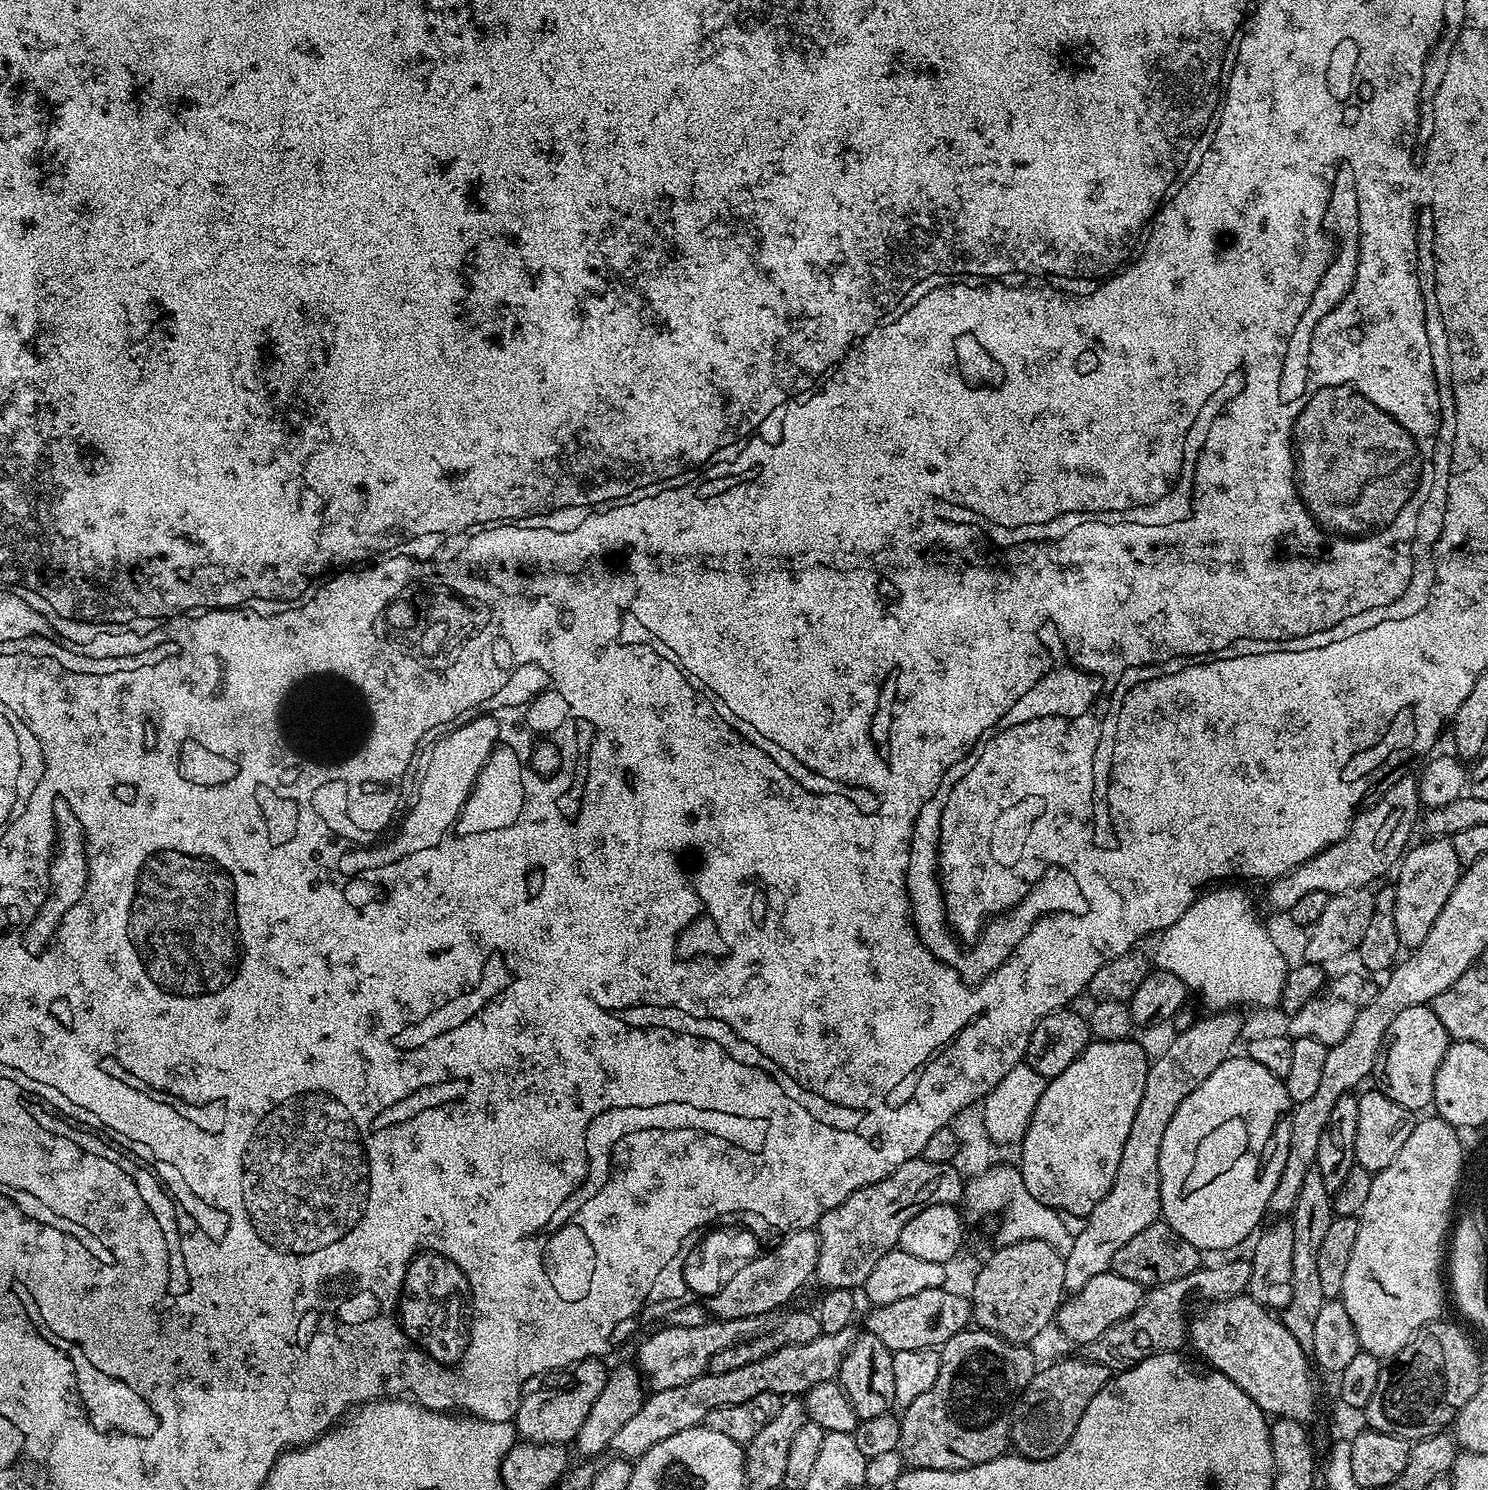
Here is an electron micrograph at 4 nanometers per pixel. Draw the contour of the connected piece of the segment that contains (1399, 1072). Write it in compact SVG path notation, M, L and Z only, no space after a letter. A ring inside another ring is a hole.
M1428 1004L1410 1006L1390 1022L1384 1035L1384 1043L1380 1053L1376 1055L1374 1069L1375 1087L1386 1098L1398 1102L1398 1106L1406 1106L1413 1114L1419 1108L1428 1108L1434 1094L1434 1074L1438 1072L1438 1062L1442 1062L1442 1054L1446 1054L1450 1037L1446 1026L1438 1022L1438 1014Z

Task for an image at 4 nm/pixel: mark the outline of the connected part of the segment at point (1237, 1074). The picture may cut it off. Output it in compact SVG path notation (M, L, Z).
M1244 1054L1224 1060L1222 1066L1174 1110L1174 1118L1170 1118L1170 1126L1166 1126L1162 1154L1158 1154L1163 1223L1178 1230L1186 1242L1204 1254L1236 1248L1248 1235L1251 1237L1261 1227L1260 1219L1268 1212L1270 1194L1274 1194L1274 1186L1278 1186L1278 1178L1282 1178L1282 1166L1286 1166L1293 1107L1284 1081L1270 1074L1266 1066L1258 1066L1258 1062Z

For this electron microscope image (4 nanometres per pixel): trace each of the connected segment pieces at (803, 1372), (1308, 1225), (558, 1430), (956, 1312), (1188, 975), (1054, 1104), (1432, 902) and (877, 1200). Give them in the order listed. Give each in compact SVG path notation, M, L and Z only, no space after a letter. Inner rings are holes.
M847 1327L840 1333L821 1334L805 1344L786 1342L776 1351L758 1358L758 1362L738 1366L738 1370L708 1372L686 1382L686 1386L652 1392L645 1399L642 1410L633 1414L622 1425L622 1430L614 1434L611 1451L621 1460L635 1462L642 1454L646 1454L646 1450L650 1450L650 1446L658 1446L658 1442L664 1441L665 1438L670 1438L681 1430L701 1427L707 1421L710 1410L718 1410L722 1406L738 1406L738 1402L750 1402L750 1398L755 1398L758 1394L778 1394L782 1398L796 1398L818 1386L818 1382L836 1380L842 1358L847 1354L853 1339L853 1329Z
M1317 1168L1307 1172L1306 1179L1302 1181L1302 1190L1298 1193L1298 1202L1294 1202L1294 1210L1290 1219L1294 1226L1294 1278L1292 1279L1292 1293L1290 1302L1279 1313L1280 1321L1298 1338L1298 1342L1305 1350L1314 1346L1314 1326L1318 1319L1318 1310L1322 1310L1325 1297L1322 1294L1322 1285L1318 1279L1318 1250L1330 1222L1334 1218L1332 1210L1333 1193L1326 1190L1326 1182L1322 1182L1322 1174Z
M600 1358L583 1360L555 1373L553 1380L556 1381L549 1388L529 1391L521 1399L514 1417L519 1439L534 1444L567 1445L575 1441L578 1430L582 1430L582 1422L586 1422L586 1414L590 1414L590 1406L594 1406L598 1394L602 1394L602 1386L606 1386L609 1369L604 1368L604 1363Z
M947 1287L934 1290L921 1290L914 1298L902 1298L899 1302L881 1304L871 1309L868 1316L867 1331L882 1338L882 1346L891 1352L902 1350L939 1349L954 1334L965 1331L972 1320L972 1302L967 1295L959 1296L948 1292Z
M1216 886L1205 891L1157 939L1155 967L1182 978L1189 993L1197 992L1212 1014L1239 1009L1239 1004L1275 1009L1288 977L1289 966L1270 942L1265 921L1256 917L1247 894L1240 888L1243 887Z
M1093 1039L1086 1050L1082 1050L1082 1054L1078 1054L1078 1058L1074 1058L1074 1062L1066 1066L1066 1070L1062 1070L1062 1074L1047 1081L1045 1092L1038 1099L1037 1108L1029 1119L1025 1136L1018 1144L1018 1167L1022 1182L1026 1182L1026 1190L1030 1190L1030 1194L1034 1194L1034 1198L1038 1198L1042 1206L1050 1206L1069 1217L1087 1218L1094 1206L1098 1206L1098 1202L1106 1198L1114 1182L1114 1174L1118 1174L1118 1162L1122 1162L1122 1146L1126 1146L1134 1114L1138 1114L1142 1090L1146 1090L1150 1056L1144 1053L1142 1045L1135 1044L1133 1040Z
M1428 838L1425 841L1425 844L1413 843L1405 851L1395 873L1397 876L1394 881L1394 926L1398 929L1401 945L1408 950L1422 946L1422 942L1426 942L1426 934L1430 934L1434 918L1442 914L1442 906L1446 906L1446 898L1450 898L1454 886L1460 881L1462 871L1458 854L1454 854L1451 839Z
M917 1158L902 1162L902 1166L898 1166L898 1170L885 1180L850 1194L850 1198L834 1210L826 1210L815 1226L820 1239L815 1283L820 1283L824 1290L859 1289L866 1278L870 1278L870 1270L874 1270L878 1258L899 1245L902 1226L906 1226L918 1210L926 1210L926 1206L959 1205L964 1198L965 1183L965 1177L960 1175L953 1163Z

